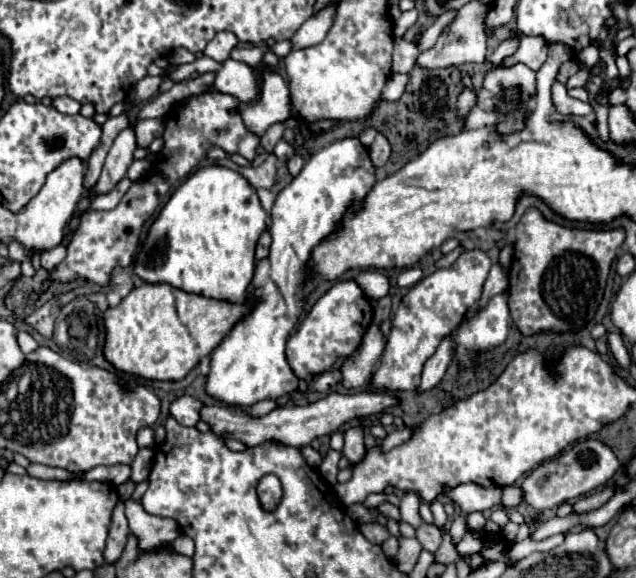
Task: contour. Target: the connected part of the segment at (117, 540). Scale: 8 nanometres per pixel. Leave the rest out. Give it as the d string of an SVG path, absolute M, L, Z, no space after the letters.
M120 500L114 508L110 534L106 540L106 550L104 550L106 562L116 562L120 558L120 554L124 552L124 546L128 542L128 536L130 536L130 528L128 528L128 520L124 514L124 502Z

